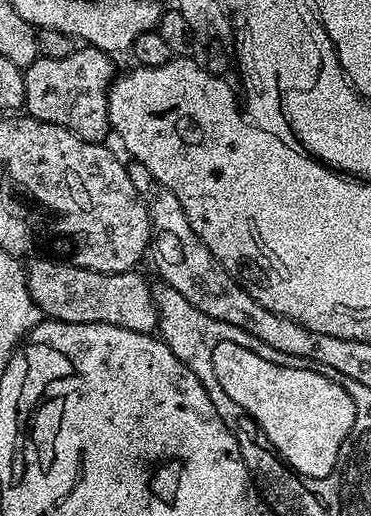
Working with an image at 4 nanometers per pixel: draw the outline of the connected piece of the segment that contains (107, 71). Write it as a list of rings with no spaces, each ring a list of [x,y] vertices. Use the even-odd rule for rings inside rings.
[[[83,45],[61,58],[40,56],[24,70],[28,116],[36,121],[51,122],[73,131],[86,141],[106,142],[111,129],[107,94],[117,76],[112,54]]]

